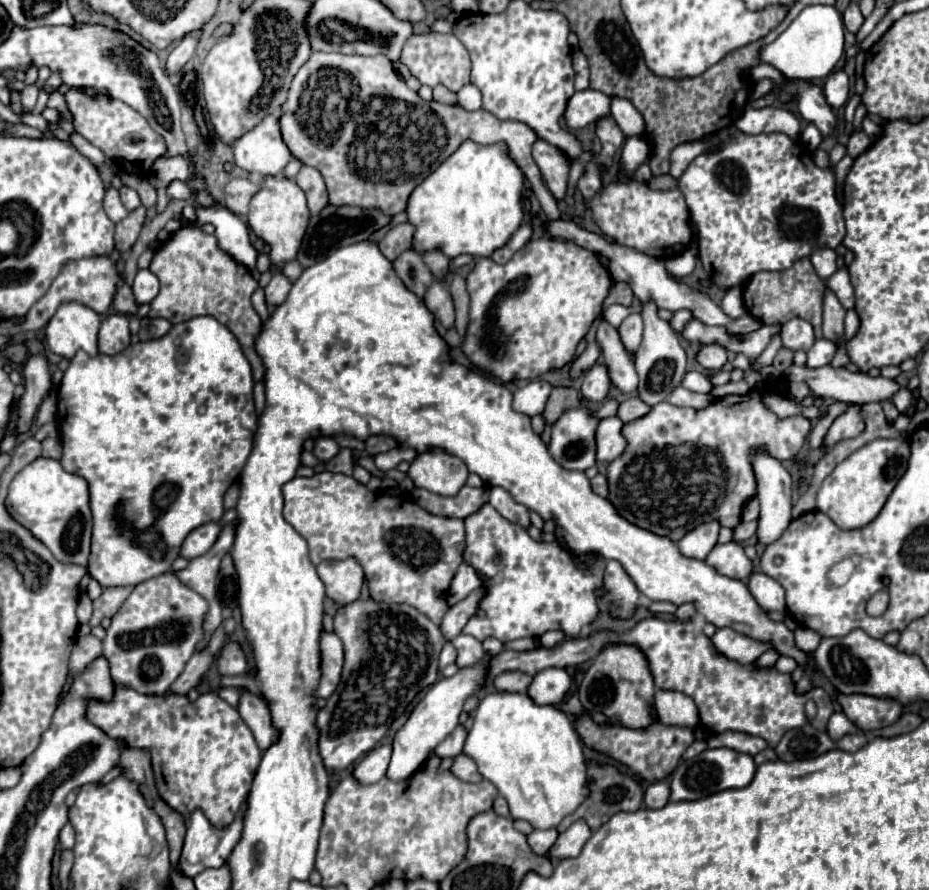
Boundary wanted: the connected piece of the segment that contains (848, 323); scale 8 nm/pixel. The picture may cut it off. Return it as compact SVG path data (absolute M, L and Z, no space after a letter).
M854 309L847 311L844 325L845 329L847 329L847 332L845 333L845 339L850 340L856 335L856 332L860 326L860 319L858 318L858 315Z

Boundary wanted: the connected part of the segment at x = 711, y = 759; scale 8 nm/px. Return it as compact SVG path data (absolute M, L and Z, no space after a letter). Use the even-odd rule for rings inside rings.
M716 748L716 750L704 750L700 756L692 760L684 760L678 764L678 768L670 774L670 800L700 800L710 794L730 790L730 788L744 788L752 782L756 772L754 758L750 754L742 754L730 748Z

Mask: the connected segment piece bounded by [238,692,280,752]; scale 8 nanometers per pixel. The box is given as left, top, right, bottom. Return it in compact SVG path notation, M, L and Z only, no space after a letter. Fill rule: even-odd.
M246 692L240 696L238 712L240 712L242 720L246 722L246 726L252 730L256 744L262 752L280 740L280 732L272 724L270 708L254 694Z

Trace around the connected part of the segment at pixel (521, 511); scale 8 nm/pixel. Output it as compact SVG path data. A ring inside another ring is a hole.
M490 488L490 500L488 500L488 504L502 518L506 518L508 522L520 524L522 528L530 526L530 516L528 516L526 506L514 502L514 498L510 498L510 494L506 494L506 490L502 490L502 488Z

